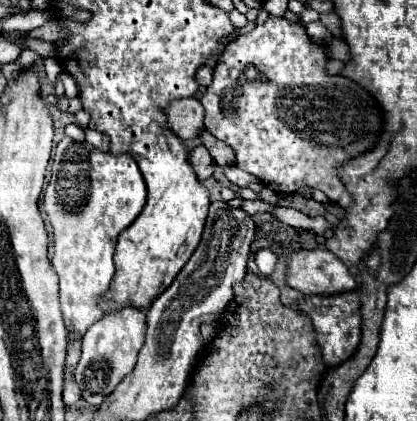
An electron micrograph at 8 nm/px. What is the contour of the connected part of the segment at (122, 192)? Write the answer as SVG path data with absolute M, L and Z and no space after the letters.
M67 136L57 144L53 164L51 164L51 180L43 198L43 208L53 228L55 252L51 258L51 266L59 276L59 300L61 300L61 312L63 312L67 332L85 334L85 330L91 324L95 324L105 316L101 302L105 300L105 294L115 274L113 250L117 238L141 214L145 200L147 200L145 180L139 172L139 166L129 154L111 156L109 152L101 152L87 142L75 142Z

